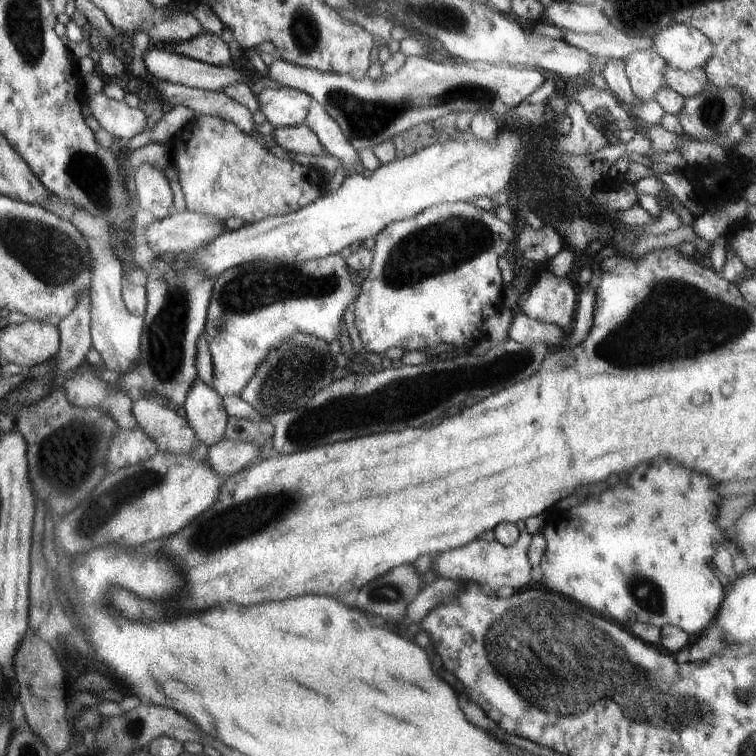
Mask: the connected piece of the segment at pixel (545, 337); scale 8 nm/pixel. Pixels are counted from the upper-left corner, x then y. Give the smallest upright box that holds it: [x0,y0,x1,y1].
[508,314,565,349]

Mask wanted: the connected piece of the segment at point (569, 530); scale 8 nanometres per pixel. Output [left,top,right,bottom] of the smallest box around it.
[539,458,734,636]

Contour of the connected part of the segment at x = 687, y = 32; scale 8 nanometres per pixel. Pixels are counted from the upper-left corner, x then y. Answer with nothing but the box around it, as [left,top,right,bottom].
[651,22,714,72]

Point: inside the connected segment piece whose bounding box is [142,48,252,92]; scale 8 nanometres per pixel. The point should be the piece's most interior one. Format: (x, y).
(163, 63)

